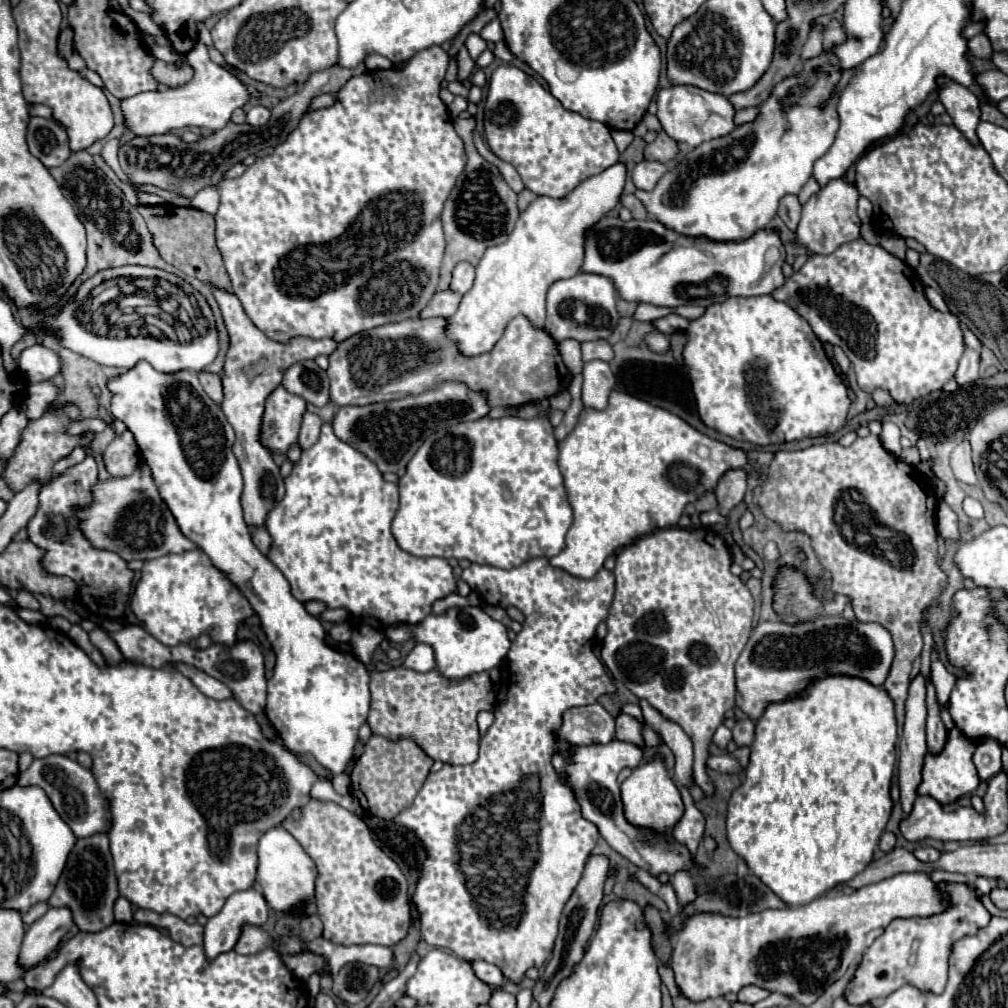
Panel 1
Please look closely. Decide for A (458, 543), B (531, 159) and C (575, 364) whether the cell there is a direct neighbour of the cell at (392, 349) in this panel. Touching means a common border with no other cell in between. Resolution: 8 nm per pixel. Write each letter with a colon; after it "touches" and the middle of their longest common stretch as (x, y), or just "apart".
A: touches (539, 399)
B: apart
C: touches (563, 361)

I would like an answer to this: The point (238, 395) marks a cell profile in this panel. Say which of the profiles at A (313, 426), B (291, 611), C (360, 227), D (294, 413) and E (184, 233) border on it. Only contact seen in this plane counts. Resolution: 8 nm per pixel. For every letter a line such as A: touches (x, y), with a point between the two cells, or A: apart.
A: apart
B: touches (237, 463)
C: touches (268, 333)
D: touches (261, 422)
E: touches (221, 288)

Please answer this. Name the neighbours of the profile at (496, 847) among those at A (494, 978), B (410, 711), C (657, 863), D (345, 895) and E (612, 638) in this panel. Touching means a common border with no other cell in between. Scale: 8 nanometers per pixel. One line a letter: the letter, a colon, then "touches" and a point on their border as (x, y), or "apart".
A: touches (496, 965)
B: touches (470, 762)
C: touches (573, 788)
D: touches (410, 902)
E: touches (613, 595)

